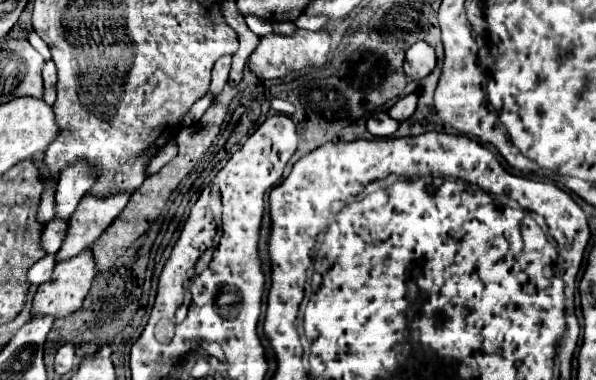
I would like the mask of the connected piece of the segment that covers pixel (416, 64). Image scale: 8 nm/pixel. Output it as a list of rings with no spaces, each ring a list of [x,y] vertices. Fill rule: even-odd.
[[[416,42],[408,48],[406,60],[404,60],[404,72],[412,80],[420,80],[428,76],[436,66],[436,54],[434,48],[426,42]]]

